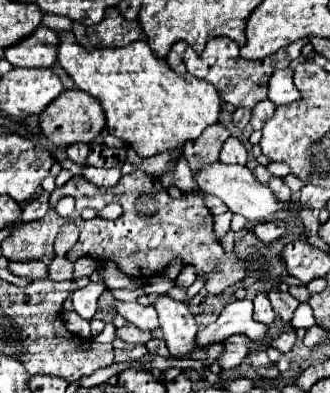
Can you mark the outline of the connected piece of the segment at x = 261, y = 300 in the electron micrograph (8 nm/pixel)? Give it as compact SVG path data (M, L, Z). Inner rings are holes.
M258 294L254 298L254 320L256 322L262 322L262 324L272 324L274 320L274 310L272 310L272 304L268 300L266 294Z

